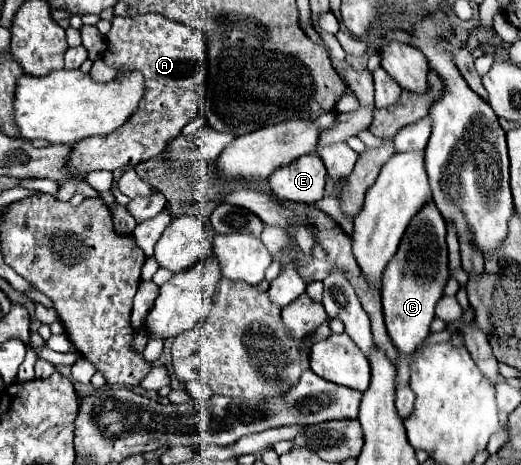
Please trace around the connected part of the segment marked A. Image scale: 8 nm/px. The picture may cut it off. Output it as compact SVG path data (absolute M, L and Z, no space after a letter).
M133 16L111 20L113 28L107 34L107 64L121 68L123 74L139 70L145 76L147 92L131 122L115 130L111 136L91 136L75 144L75 164L91 170L117 170L121 166L137 166L159 156L165 146L181 134L181 128L199 114L203 94L203 78L207 68L205 38L199 30L173 22L165 16Z

